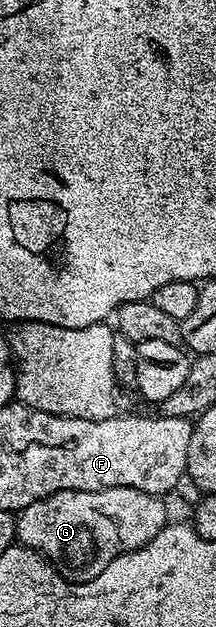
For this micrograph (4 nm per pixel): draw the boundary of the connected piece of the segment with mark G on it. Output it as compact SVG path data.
M110 487L102 491L58 491L49 497L38 499L19 510L16 518L16 541L29 546L55 563L60 572L70 581L89 581L102 571L118 555L141 549L164 525L169 524L168 509L164 506L163 496L155 497L146 491L138 491L134 487Z

